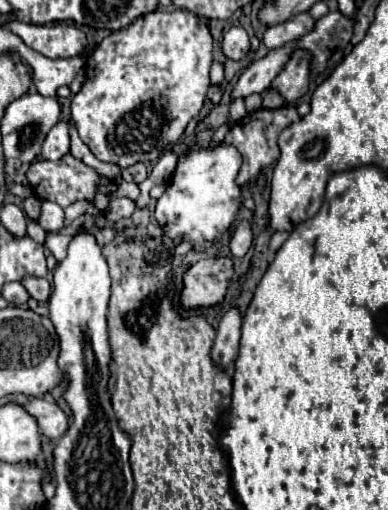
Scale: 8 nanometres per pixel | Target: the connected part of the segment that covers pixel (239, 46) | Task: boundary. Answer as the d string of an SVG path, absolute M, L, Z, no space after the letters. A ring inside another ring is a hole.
M231 27L221 41L221 49L225 53L227 59L243 59L245 55L249 55L249 37L245 33L243 27Z

